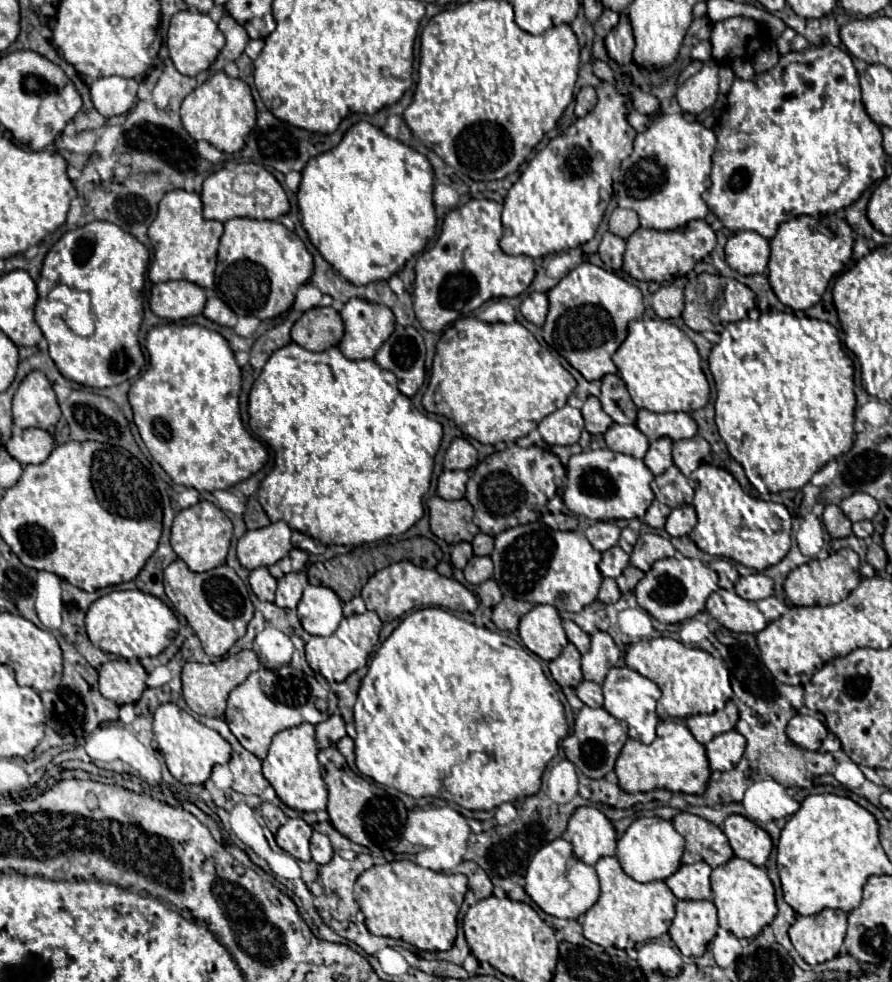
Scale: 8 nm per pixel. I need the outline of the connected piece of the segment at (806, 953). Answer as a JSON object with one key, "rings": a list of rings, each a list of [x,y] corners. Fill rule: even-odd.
{"rings":[[[823,910],[813,916],[799,916],[789,928],[791,942],[799,956],[815,966],[833,960],[845,938],[847,912],[843,910]]]}

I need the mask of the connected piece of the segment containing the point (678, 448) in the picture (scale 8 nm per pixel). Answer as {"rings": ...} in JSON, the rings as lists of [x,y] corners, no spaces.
{"rings":[[[693,436],[689,440],[679,440],[673,444],[673,464],[689,476],[711,452],[711,446],[701,436]]]}

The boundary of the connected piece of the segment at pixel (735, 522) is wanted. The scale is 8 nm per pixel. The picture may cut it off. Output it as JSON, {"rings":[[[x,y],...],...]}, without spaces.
{"rings":[[[701,464],[692,476],[696,481],[692,504],[699,522],[689,536],[703,552],[731,558],[755,570],[765,570],[785,558],[791,548],[792,516],[783,504],[751,498],[731,472],[711,464]]]}

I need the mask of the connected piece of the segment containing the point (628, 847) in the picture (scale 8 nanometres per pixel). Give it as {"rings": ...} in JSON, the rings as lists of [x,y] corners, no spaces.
{"rings":[[[637,818],[617,842],[617,860],[627,876],[637,882],[653,882],[669,878],[681,866],[683,836],[673,828],[669,820],[663,818]]]}

